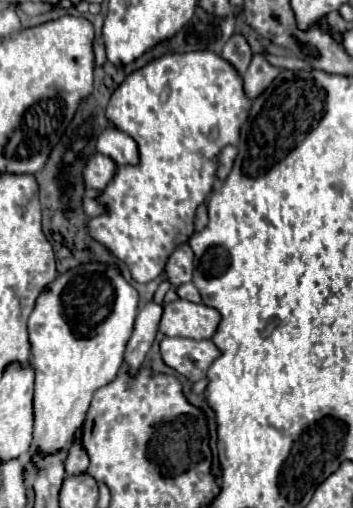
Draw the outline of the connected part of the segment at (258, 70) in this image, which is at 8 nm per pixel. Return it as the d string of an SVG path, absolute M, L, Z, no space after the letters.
M254 55L248 71L242 75L246 97L254 101L254 97L258 97L258 93L262 93L262 89L274 81L274 77L278 77L278 69L272 67L262 55Z

